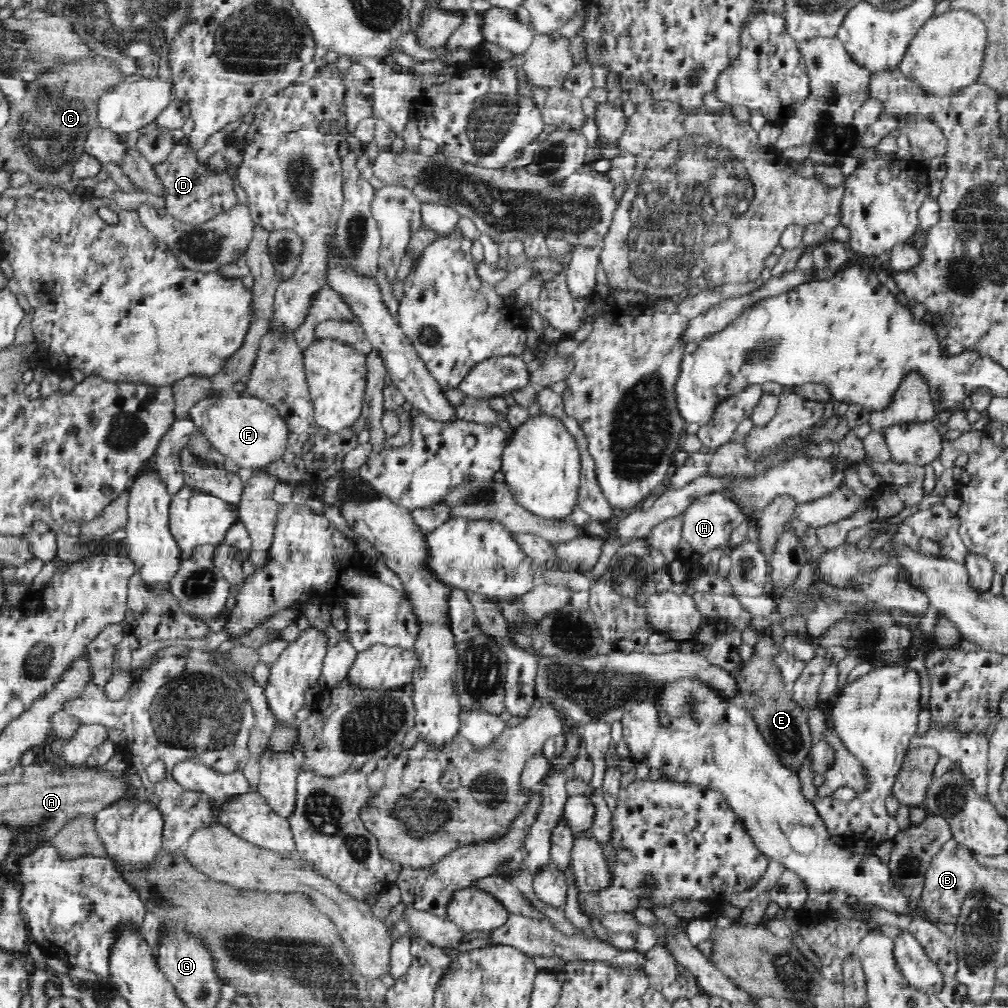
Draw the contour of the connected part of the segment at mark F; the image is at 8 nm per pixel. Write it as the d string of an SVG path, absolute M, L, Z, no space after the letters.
M223 393L208 396L196 403L188 418L220 454L236 461L239 468L250 468L258 472L268 464L282 459L288 451L290 429L286 419L274 405L254 395Z

